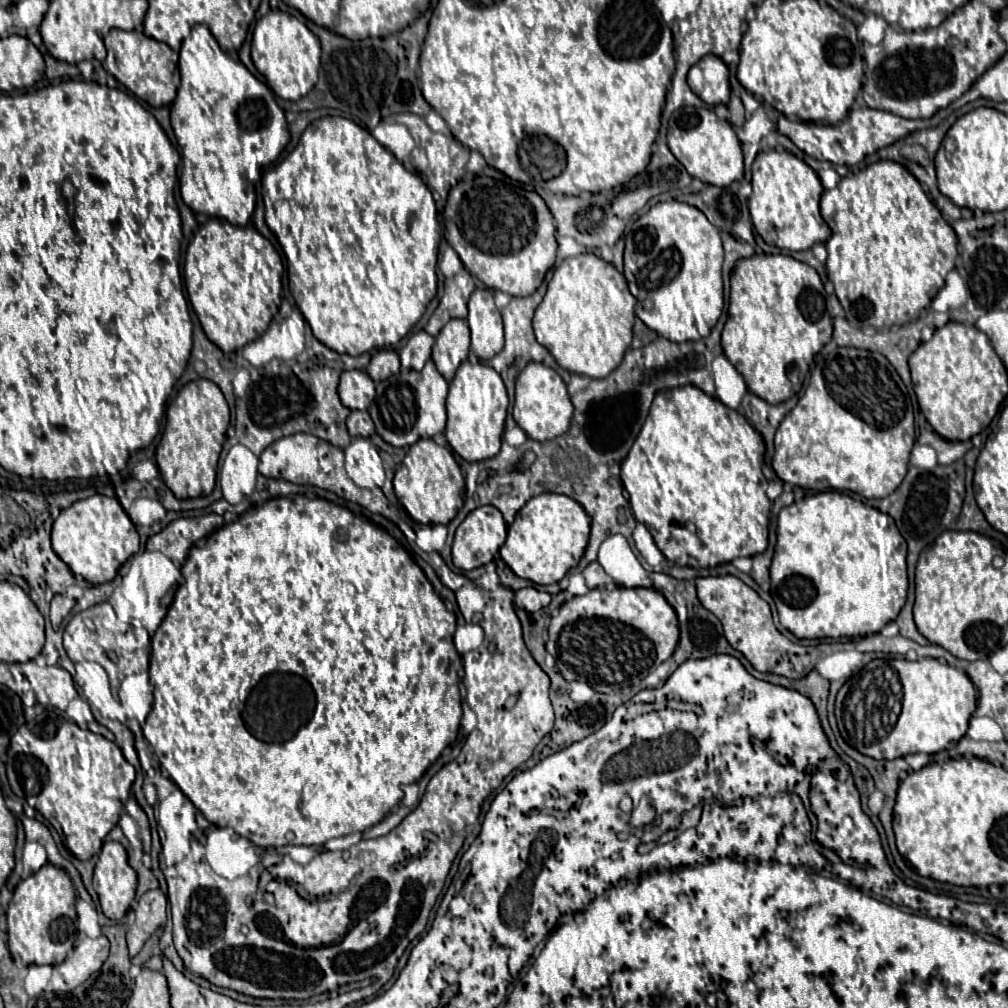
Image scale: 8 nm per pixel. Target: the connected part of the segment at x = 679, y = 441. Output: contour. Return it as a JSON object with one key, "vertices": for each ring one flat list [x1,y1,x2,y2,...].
{"vertices":[[675,387,675,389,663,389,655,395,655,401,651,405,651,411,645,419,645,425,641,427,641,433,637,435,629,455,625,457,625,461,621,463,621,481,625,485,625,489,629,491,629,501,635,513,635,519,639,523,643,523,649,533,653,535,657,547,661,549,661,553,675,565,685,565,685,567,715,567,719,563,727,563,733,561,737,557,753,557,759,555,767,549,769,545,769,509,771,509,772,501,767,497,769,482,765,479,761,467,763,467,763,453,765,453,765,443,763,437,747,423,747,419,735,411,729,409,727,405,719,403,719,399,713,399,711,395,699,391,697,387]]}

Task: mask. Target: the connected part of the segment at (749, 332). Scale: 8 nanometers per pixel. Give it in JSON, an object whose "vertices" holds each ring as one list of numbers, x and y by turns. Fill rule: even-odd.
{"vertices":[[781,253,755,254,735,263,721,347,727,359,743,375,751,393,773,405,787,401,802,388,809,365,821,347,831,341,832,333,832,318,825,309,823,283,813,267],[791,363,799,368,794,366,792,370],[787,376,799,382,789,382]]}

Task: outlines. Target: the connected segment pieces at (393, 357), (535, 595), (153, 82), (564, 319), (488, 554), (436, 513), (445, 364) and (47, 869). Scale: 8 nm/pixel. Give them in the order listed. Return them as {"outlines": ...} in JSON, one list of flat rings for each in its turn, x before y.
{"outlines":[[[381,349,381,351,375,351,371,361,369,361,369,367,367,367,367,375,371,375,371,379,377,383,377,381,383,381,395,373,399,373,399,355,393,351,393,349]],[[525,587,515,593,515,605,529,613,547,607,549,601,551,601,551,595,547,591,537,591,535,587]],[[111,29,104,37,104,44,107,49,105,70,115,75,115,79,123,83,135,97,145,99,151,107,173,103,180,85,178,52,173,51,165,43,159,43,143,35,141,31,123,31,123,29]],[[583,253,577,257,563,259,553,271,553,279,549,281,547,293,535,311,533,331,537,341,555,357,559,367,591,379,603,379,615,367,619,367,625,349,631,345,633,319,635,297,629,293,625,277,611,263,605,263,593,253]],[[483,505,471,511,457,527,453,539,453,565,471,571,487,565,501,549,507,525,497,507]],[[419,439,409,447,393,478,397,499,406,512,419,523,447,525,463,507,465,479,453,453,433,439]],[[451,319,441,333,435,337,433,361,439,373,451,381,457,367,467,359,469,353,469,327,463,319]],[[51,863,43,865,37,873,23,879,7,907,7,936,9,953,13,959,21,959,23,965,57,965,73,949,75,941,75,887,63,869]]]}

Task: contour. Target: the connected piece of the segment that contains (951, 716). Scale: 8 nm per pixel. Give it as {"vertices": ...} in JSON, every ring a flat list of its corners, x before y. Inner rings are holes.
{"vertices":[[873,659,837,693,835,719,841,737,873,759,937,753,955,747,977,707,977,691,965,671,937,659]]}

